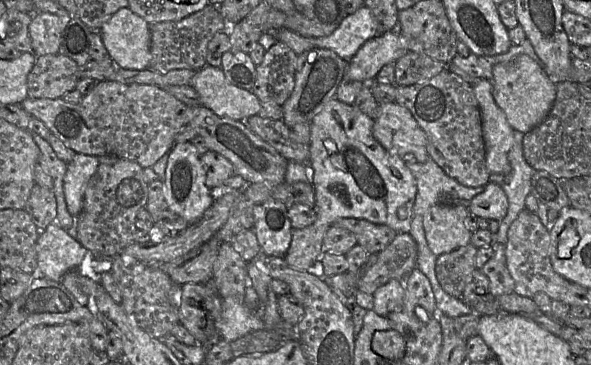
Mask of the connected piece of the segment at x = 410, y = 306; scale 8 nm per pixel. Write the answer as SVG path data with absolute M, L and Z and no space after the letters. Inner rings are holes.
M416 267L403 281L405 313L415 315L415 307L421 306L427 311L430 319L439 315L430 281L419 268Z

